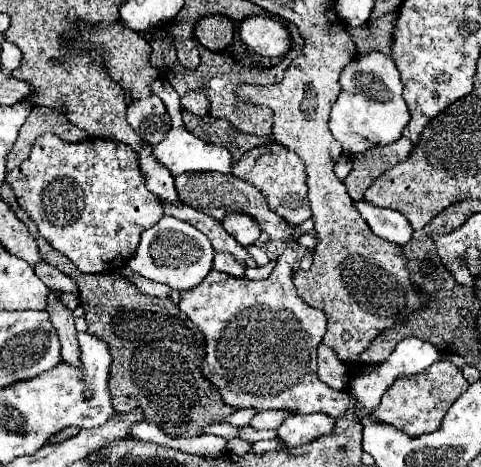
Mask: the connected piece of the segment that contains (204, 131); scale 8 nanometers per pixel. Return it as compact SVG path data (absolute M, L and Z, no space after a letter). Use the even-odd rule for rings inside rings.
M184 110L182 118L186 130L194 136L202 138L204 142L228 148L234 156L234 162L238 162L242 154L252 150L254 146L262 146L274 140L272 134L270 138L256 138L256 134L240 134L234 126L230 126L230 122L224 122L222 118L214 118L210 114L206 114L204 118L196 118L196 114L188 114L188 110Z

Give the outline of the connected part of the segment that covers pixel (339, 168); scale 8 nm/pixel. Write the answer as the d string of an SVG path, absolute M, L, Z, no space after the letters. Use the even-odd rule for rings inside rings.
M342 154L342 156L336 160L336 164L334 164L334 172L336 172L336 176L338 176L340 180L344 180L344 178L348 176L350 168L352 168L350 158L348 158L348 156L344 156L344 154Z

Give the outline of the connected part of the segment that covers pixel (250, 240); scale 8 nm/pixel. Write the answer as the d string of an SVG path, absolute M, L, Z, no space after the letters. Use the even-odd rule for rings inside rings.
M228 214L222 226L242 246L254 244L260 238L260 226L256 226L256 220L250 214Z

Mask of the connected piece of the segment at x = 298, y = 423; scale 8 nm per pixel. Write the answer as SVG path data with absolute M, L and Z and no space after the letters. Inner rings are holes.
M296 414L284 420L278 428L278 438L284 440L286 446L294 448L314 442L324 434L332 434L334 426L336 420L328 418L328 414Z

